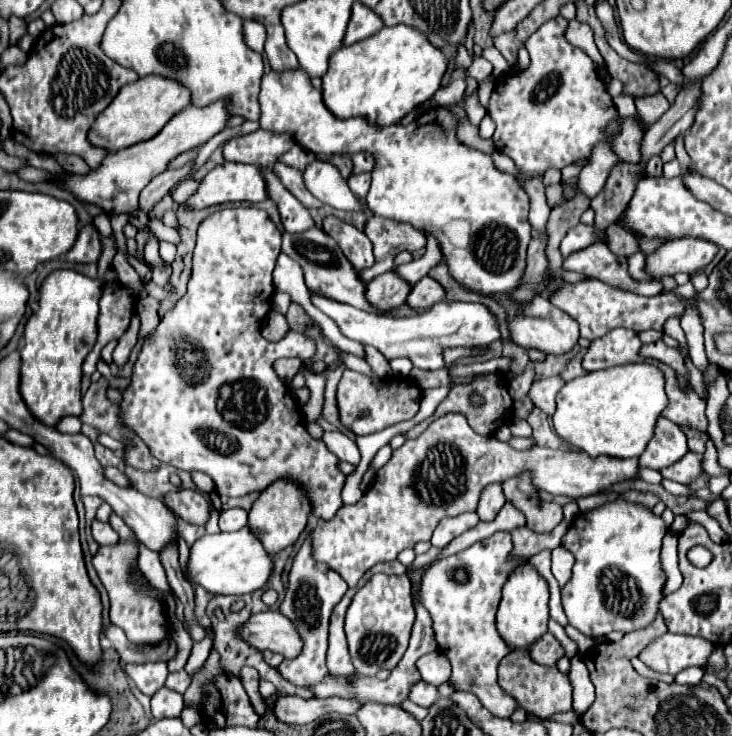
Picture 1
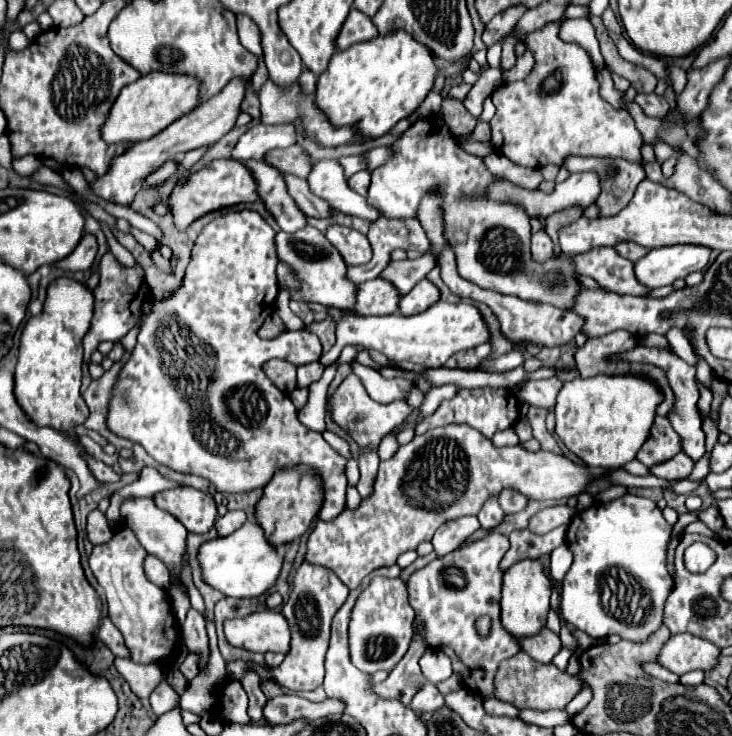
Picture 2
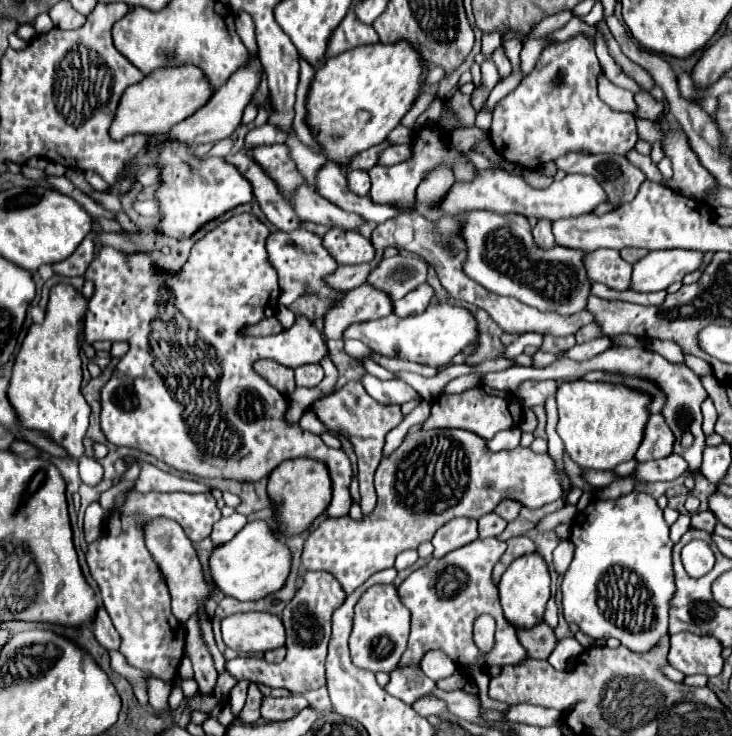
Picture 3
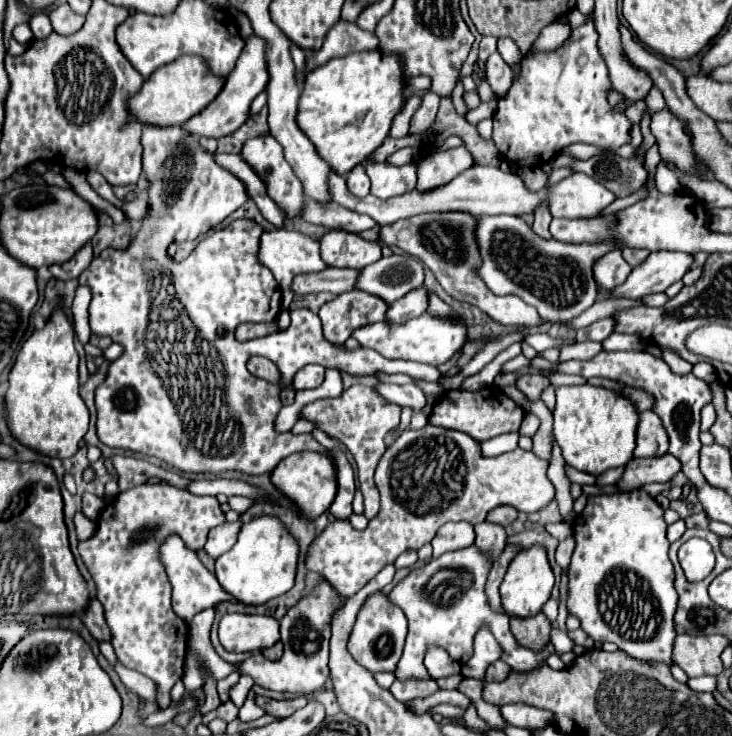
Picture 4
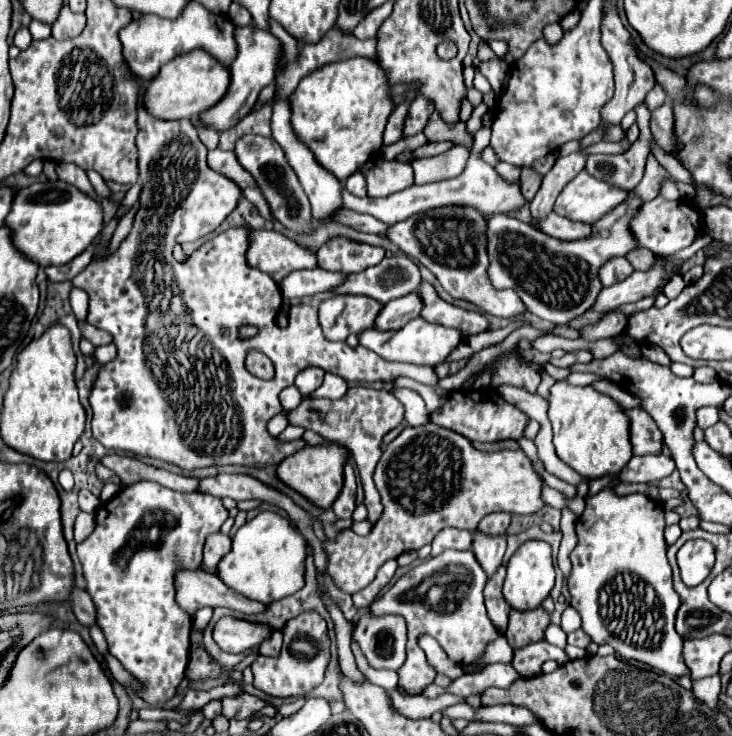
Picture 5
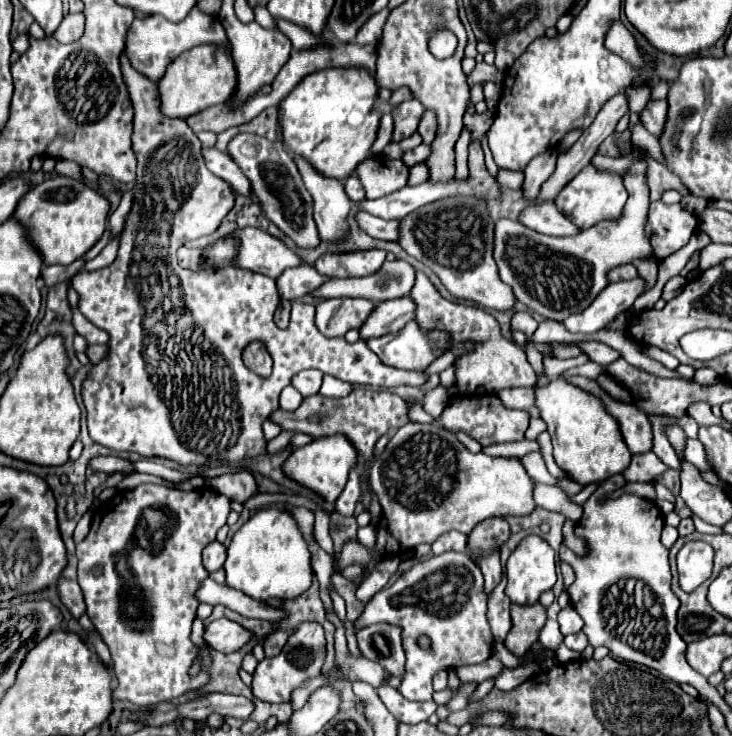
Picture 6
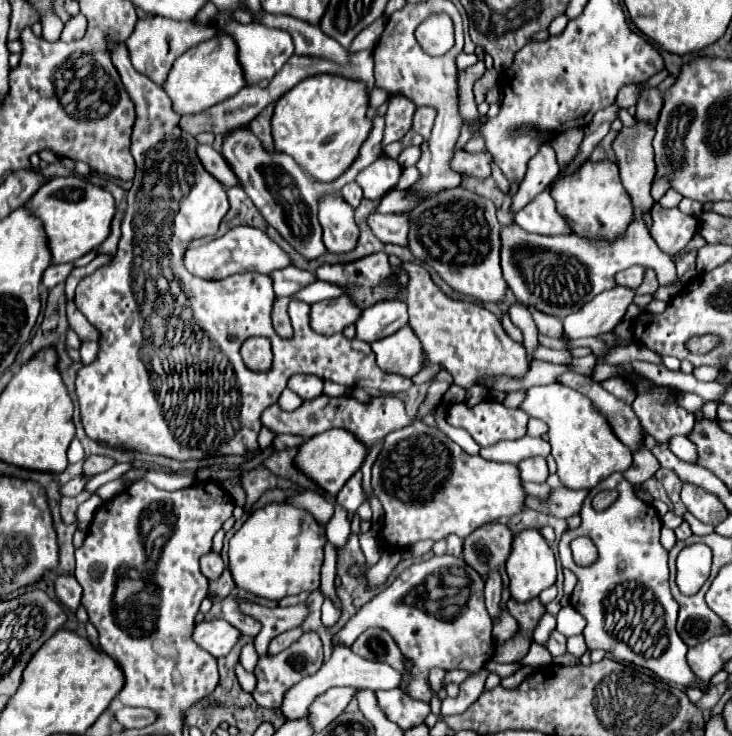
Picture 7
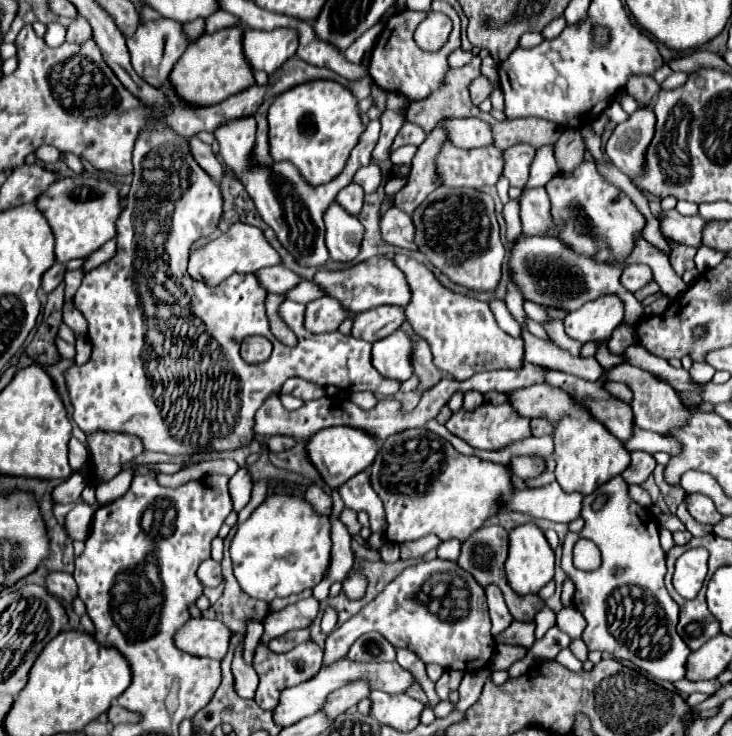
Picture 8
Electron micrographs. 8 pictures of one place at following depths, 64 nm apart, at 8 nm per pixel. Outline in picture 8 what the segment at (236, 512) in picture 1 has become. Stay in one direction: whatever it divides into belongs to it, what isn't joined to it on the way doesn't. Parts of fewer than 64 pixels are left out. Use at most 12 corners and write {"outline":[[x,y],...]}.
{"outline":[[212,558],[200,564],[196,576],[204,588],[220,586],[220,564]]}

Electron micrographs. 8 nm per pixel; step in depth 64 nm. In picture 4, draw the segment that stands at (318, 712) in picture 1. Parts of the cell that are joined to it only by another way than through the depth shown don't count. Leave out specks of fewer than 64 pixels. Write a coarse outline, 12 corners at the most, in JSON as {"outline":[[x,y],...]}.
{"outline":[[256,696],[256,704],[276,718],[292,716],[306,698],[272,700]]}

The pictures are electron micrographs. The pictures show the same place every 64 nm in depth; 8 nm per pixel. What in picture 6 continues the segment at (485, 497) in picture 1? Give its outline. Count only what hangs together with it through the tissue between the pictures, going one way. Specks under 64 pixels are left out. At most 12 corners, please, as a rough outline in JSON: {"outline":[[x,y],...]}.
{"outline":[[500,552],[480,560],[486,594],[502,580]]}

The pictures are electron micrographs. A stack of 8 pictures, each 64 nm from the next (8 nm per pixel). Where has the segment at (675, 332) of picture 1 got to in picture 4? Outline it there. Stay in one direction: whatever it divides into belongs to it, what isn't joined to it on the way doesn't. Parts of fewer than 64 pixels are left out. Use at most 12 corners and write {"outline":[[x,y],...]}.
{"outline":[[708,362],[696,364],[692,374],[700,380],[714,382],[716,372]]}

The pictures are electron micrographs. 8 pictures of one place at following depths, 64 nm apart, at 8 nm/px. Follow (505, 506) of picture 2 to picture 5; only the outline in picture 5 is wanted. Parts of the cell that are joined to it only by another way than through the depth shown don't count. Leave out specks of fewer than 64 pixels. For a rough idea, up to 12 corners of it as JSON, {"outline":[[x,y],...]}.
{"outline":[[488,514],[476,530],[492,536],[506,534],[510,514]]}

